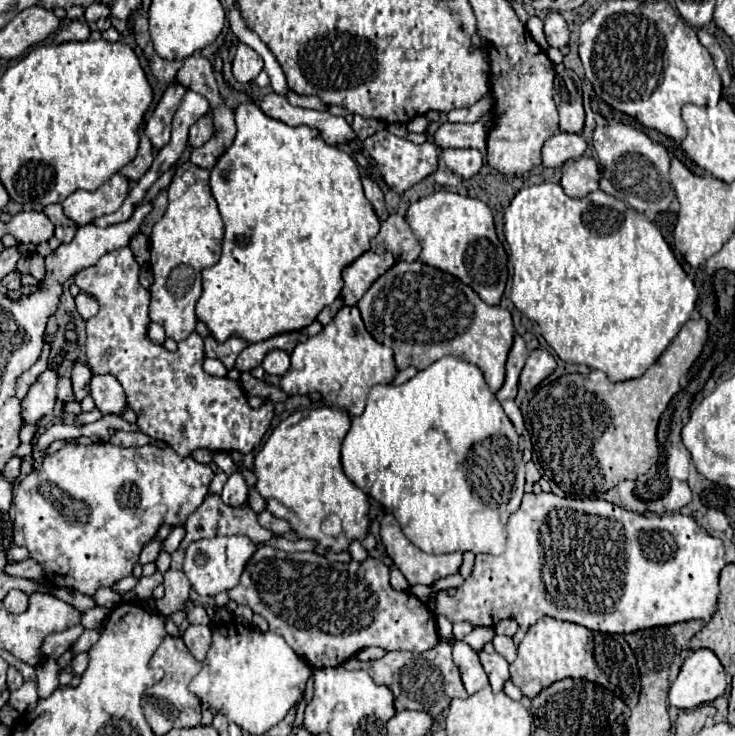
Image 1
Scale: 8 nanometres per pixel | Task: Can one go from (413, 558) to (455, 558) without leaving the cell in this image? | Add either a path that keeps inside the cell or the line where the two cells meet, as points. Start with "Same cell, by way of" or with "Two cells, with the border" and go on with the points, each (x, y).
Same cell, by way of (434, 563)

